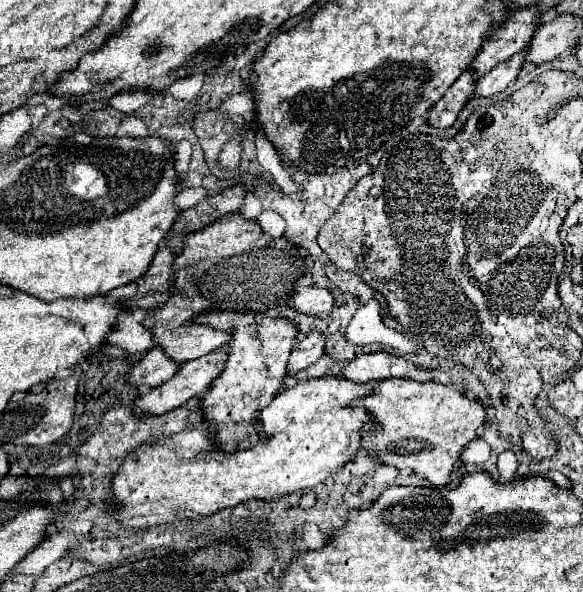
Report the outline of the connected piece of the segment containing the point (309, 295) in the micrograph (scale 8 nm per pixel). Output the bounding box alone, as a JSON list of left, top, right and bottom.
[291,287,335,317]

